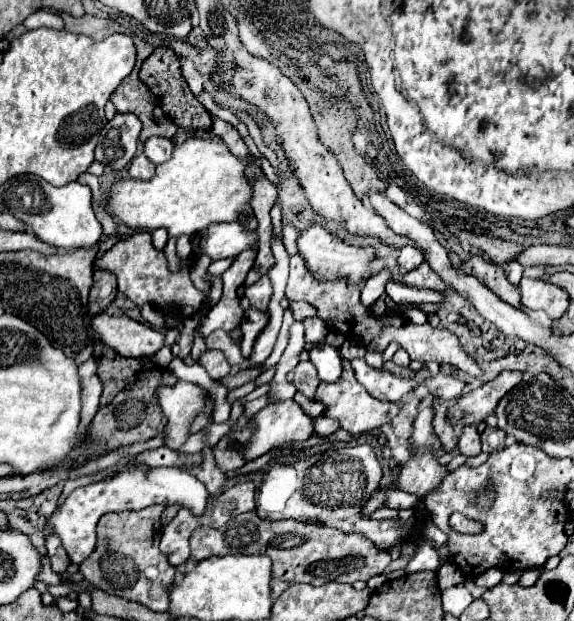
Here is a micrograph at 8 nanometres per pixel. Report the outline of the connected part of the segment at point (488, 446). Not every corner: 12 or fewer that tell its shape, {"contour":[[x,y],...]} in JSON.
{"contour":[[487,427],[481,433],[483,451],[493,453],[505,447],[505,433]]}

